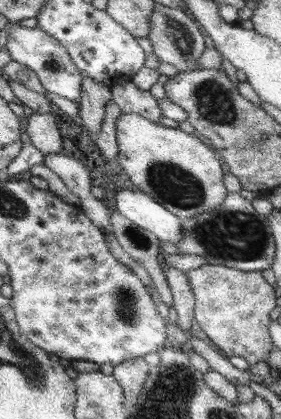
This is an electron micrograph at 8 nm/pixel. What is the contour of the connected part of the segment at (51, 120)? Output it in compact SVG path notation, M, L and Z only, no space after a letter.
M34 112L29 116L27 132L33 143L43 154L59 154L65 150L65 138L57 117L49 112Z

